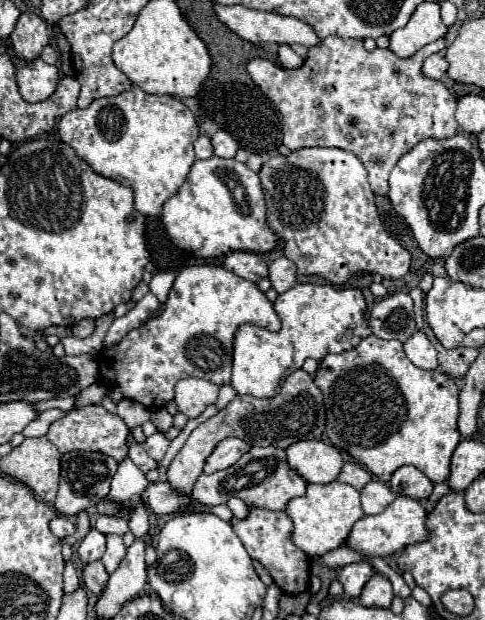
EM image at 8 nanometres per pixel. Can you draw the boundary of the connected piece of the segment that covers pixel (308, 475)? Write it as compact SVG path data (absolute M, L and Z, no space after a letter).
M308 440L308 442L292 444L286 452L288 452L288 464L290 464L290 468L294 468L306 482L312 482L312 484L334 482L336 476L342 470L342 464L344 464L338 448L334 448L332 444L324 444L322 440Z

